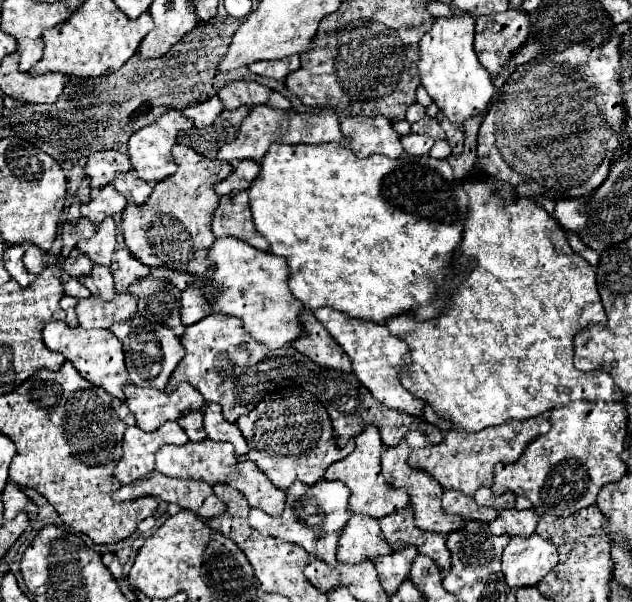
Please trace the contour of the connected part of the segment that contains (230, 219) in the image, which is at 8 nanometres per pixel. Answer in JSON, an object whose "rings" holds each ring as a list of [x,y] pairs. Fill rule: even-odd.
{"rings":[[[247,192],[221,198],[221,204],[213,216],[213,234],[217,238],[233,236],[259,250],[269,250],[269,242],[265,242],[265,238],[261,238],[253,226]]]}

